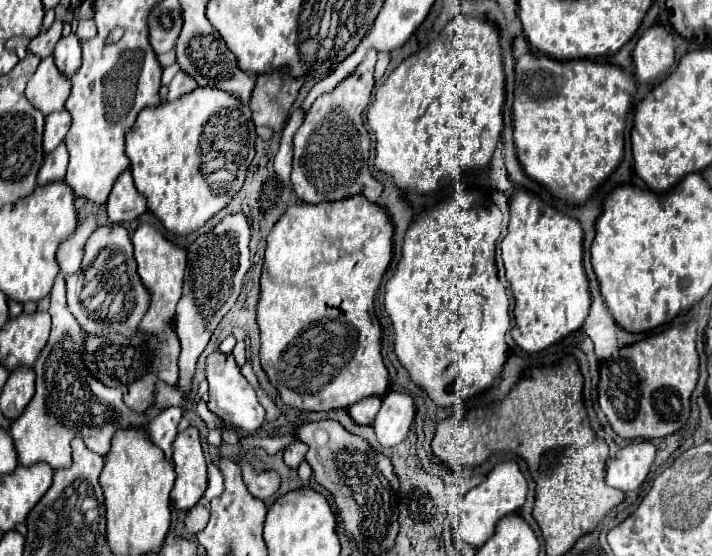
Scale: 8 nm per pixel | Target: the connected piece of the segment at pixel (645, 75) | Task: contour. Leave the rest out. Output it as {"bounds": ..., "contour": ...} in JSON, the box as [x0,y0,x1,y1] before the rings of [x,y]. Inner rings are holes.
{"bounds":[634,25,674,83],"contour":[[[652,25],[638,39],[634,53],[636,79],[640,83],[652,83],[660,79],[674,63],[674,39],[664,25]]]}

